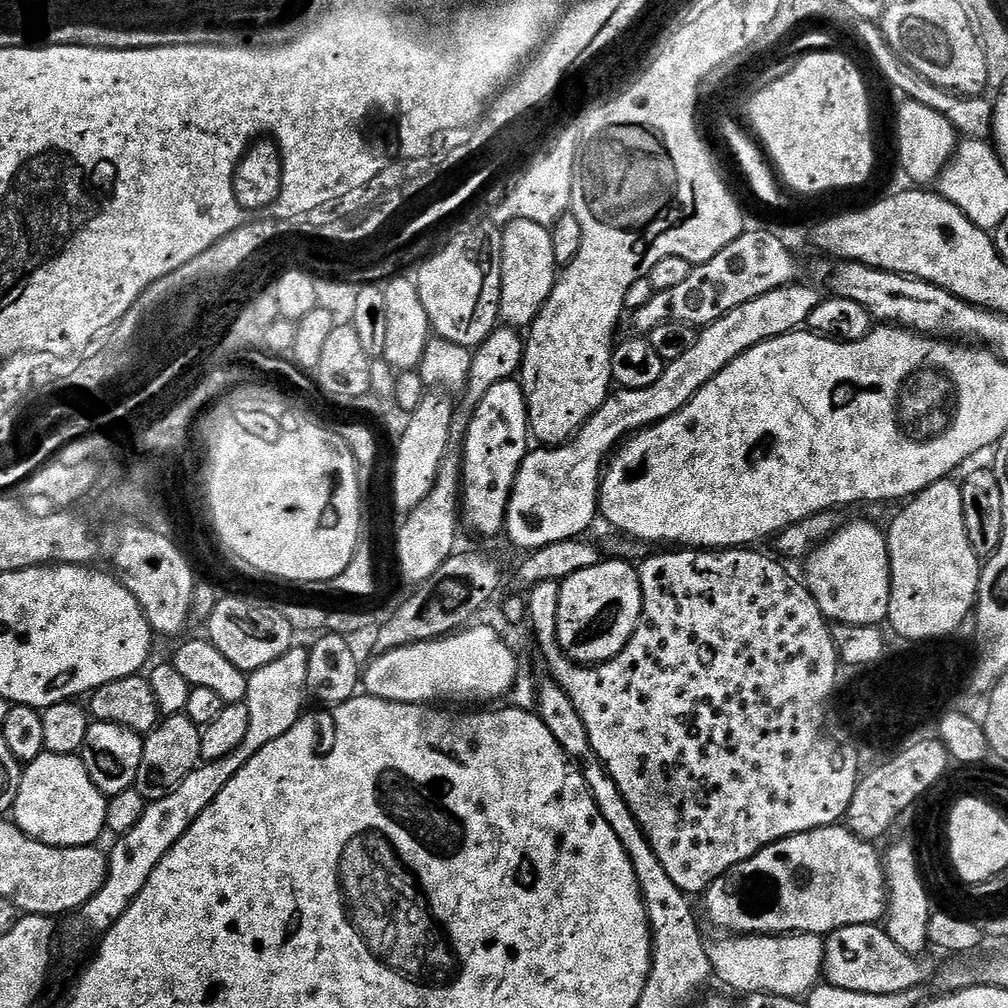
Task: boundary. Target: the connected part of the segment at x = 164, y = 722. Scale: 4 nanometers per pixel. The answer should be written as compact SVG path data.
M181 714L163 717L155 730L143 737L142 762L138 766L134 787L145 802L166 798L166 794L174 791L194 769L200 767L201 731L188 716Z

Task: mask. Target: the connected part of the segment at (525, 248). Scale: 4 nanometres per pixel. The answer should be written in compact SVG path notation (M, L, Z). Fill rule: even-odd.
M515 220L503 225L502 238L502 286L500 287L500 320L509 328L527 330L542 310L546 298L550 298L556 285L558 265L554 258L554 242L549 229L538 222Z

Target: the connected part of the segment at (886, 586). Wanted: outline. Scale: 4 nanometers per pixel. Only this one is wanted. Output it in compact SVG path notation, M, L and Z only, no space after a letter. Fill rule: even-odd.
M852 520L849 524L847 521L829 540L822 542L809 553L804 566L805 577L803 576L803 579L806 581L806 587L829 621L838 624L854 624L857 628L880 626L887 621L892 593L888 538L881 529L879 532L870 521Z

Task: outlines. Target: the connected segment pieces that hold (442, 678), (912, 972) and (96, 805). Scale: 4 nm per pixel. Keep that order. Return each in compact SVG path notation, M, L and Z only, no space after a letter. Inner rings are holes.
M465 627L459 632L452 633L451 636L442 636L439 640L423 640L421 644L411 644L410 646L402 646L395 648L389 652L381 652L375 658L376 661L372 665L365 667L362 672L362 688L367 695L374 698L382 698L390 702L398 702L399 704L427 704L435 705L436 700L496 700L499 696L507 697L511 693L512 685L516 683L518 669L516 669L516 656L512 653L512 648L495 632L492 628L472 628Z
M874 924L846 926L827 933L824 941L822 976L827 983L845 990L870 994L898 994L911 987L927 985L934 976L934 965L920 956L906 954L889 938L883 927Z
M46 752L27 761L20 773L20 785L11 815L14 822L30 838L59 848L95 845L100 835L105 835L108 797L94 786L79 755L63 756Z

